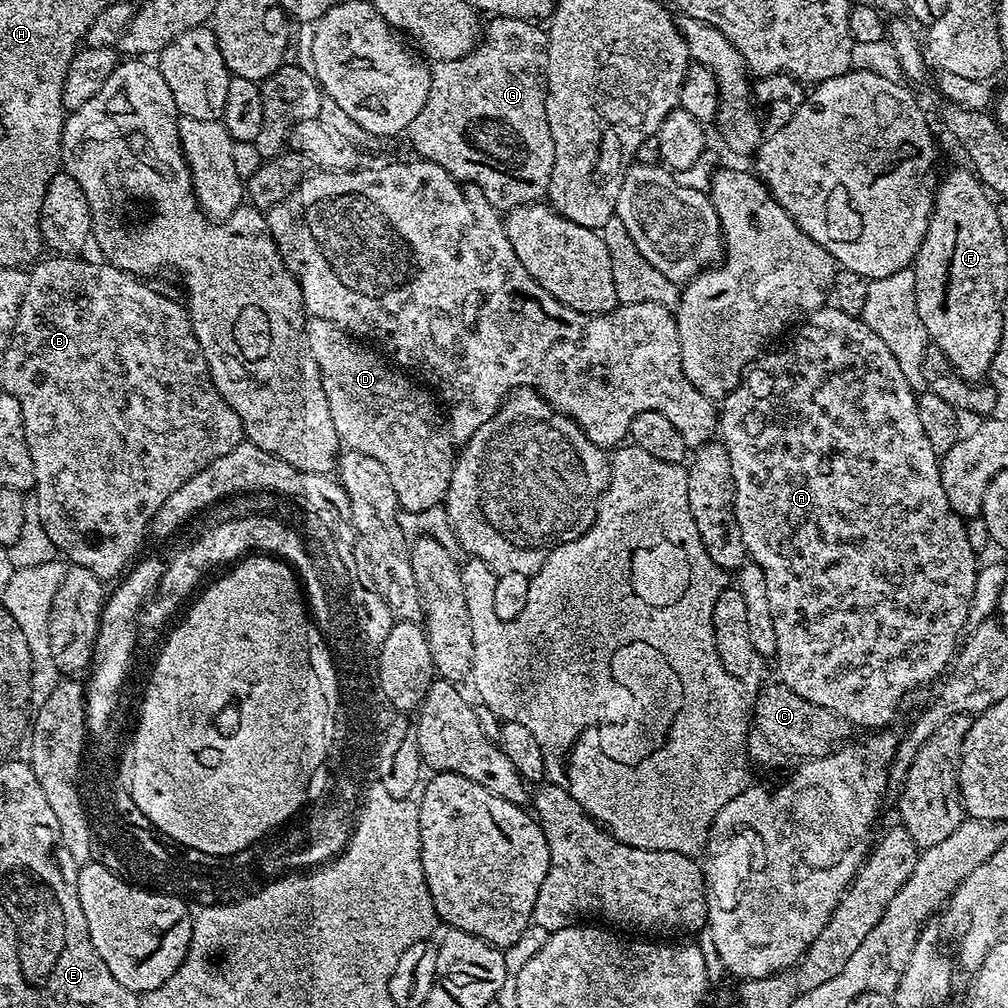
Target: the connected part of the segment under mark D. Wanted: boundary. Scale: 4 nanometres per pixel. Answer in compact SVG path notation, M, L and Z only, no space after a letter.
M308 316L305 319L304 341L318 366L322 390L326 390L326 406L330 406L330 418L334 418L334 430L338 430L341 445L354 452L370 454L370 458L382 462L386 474L390 474L390 483L394 485L396 502L401 509L418 512L439 505L450 486L454 441L445 413L438 407L433 393L411 375L393 367L379 351L371 352L367 343L334 322L326 322L326 318Z

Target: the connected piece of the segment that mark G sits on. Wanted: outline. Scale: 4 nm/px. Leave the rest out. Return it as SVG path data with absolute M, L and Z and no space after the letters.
M492 16L489 21L476 47L465 56L431 65L430 94L406 136L412 139L413 153L419 159L442 166L461 185L482 190L497 210L511 210L543 201L554 170L554 138L550 138L550 122L546 122L546 80L542 75L548 33L530 20Z

